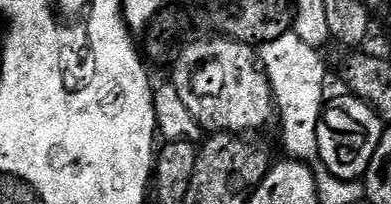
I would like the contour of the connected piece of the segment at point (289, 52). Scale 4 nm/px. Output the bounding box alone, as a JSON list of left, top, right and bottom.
[257,30,325,164]

